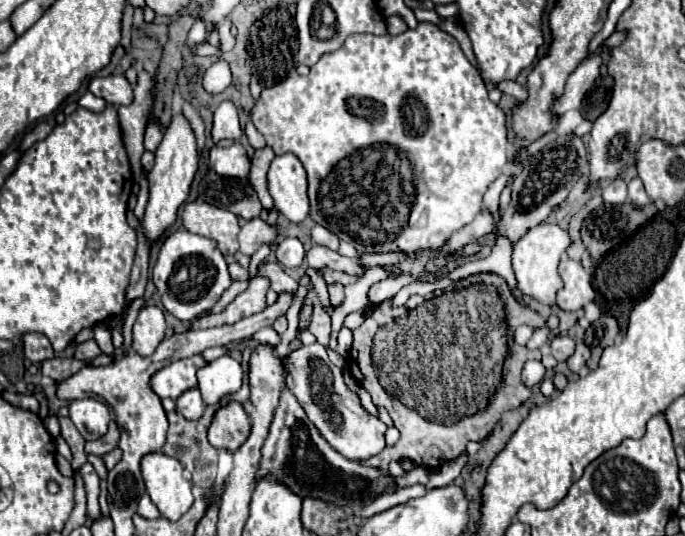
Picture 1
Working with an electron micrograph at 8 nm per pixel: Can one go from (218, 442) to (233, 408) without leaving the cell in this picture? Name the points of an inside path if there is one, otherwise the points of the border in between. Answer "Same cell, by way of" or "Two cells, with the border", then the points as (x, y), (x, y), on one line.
Same cell, by way of (222, 421)

